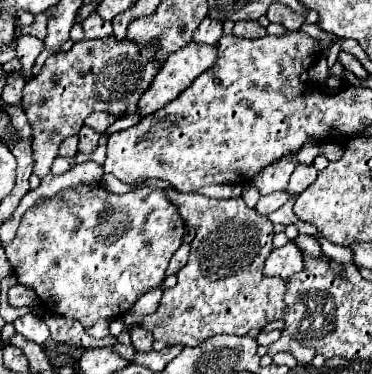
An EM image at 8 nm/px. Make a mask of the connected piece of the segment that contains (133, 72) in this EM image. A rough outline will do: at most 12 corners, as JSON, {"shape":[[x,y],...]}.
{"shape":[[75,42],[23,88],[35,174],[93,112],[135,114],[155,46]]}

